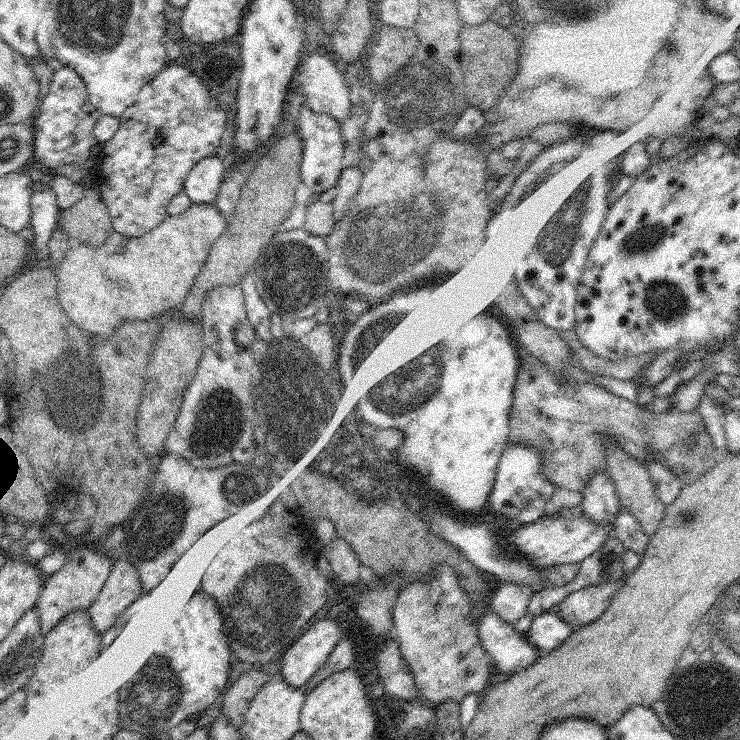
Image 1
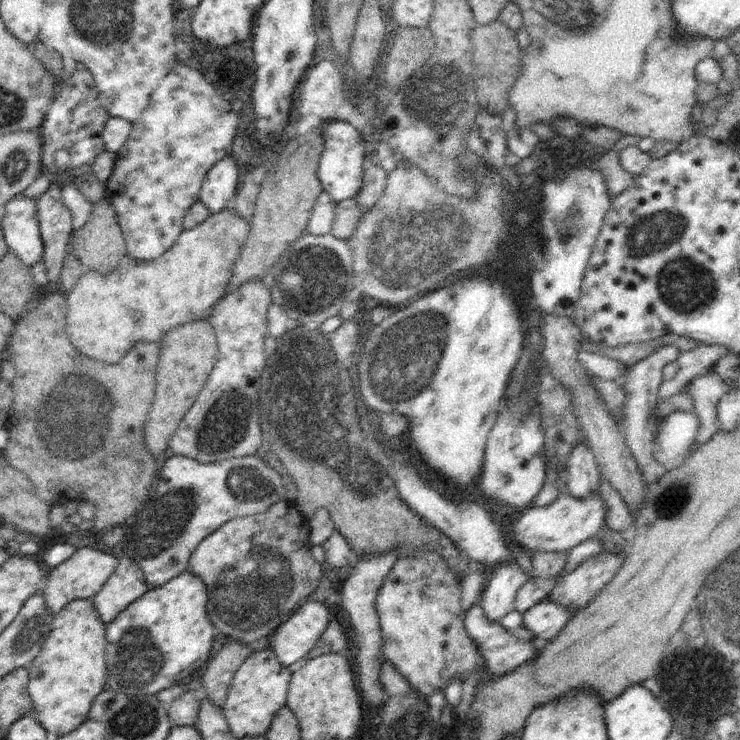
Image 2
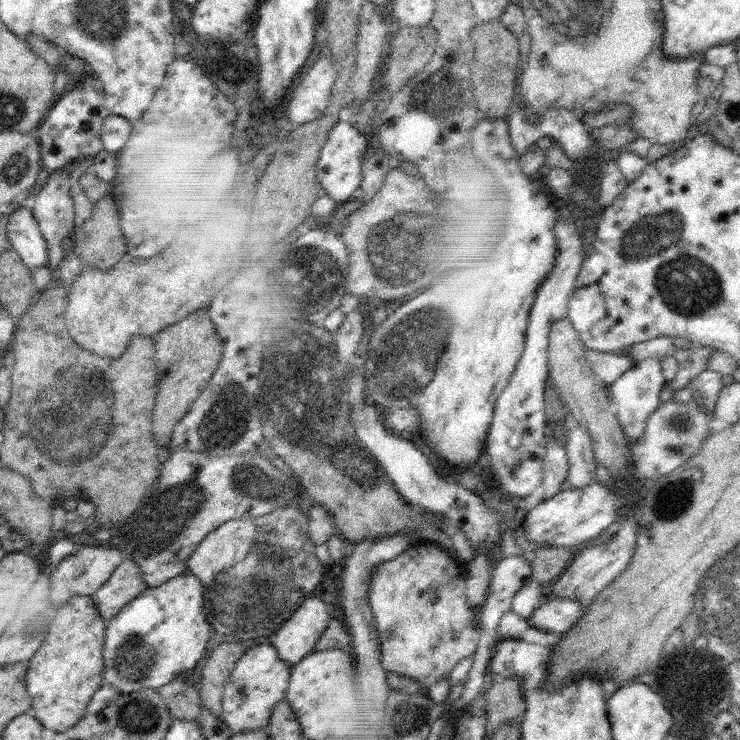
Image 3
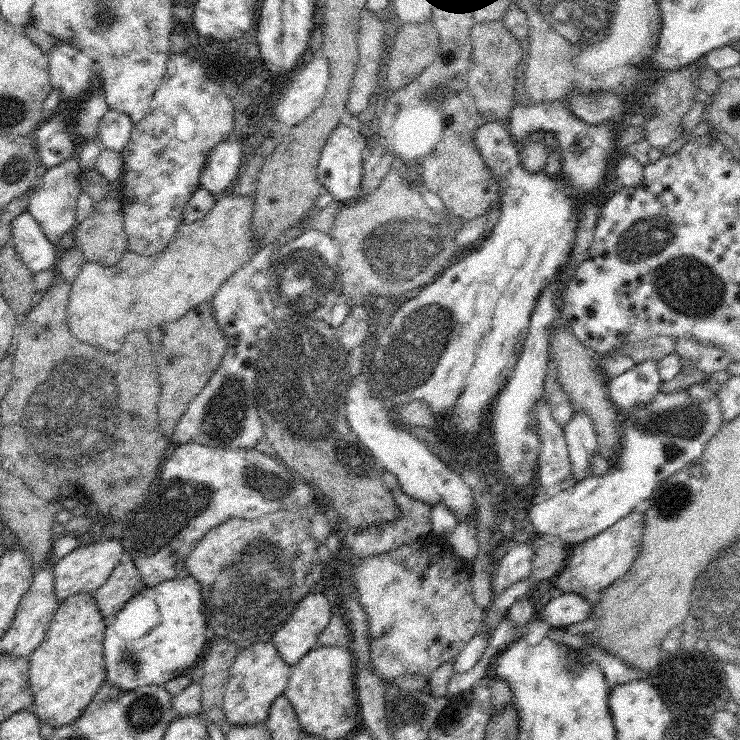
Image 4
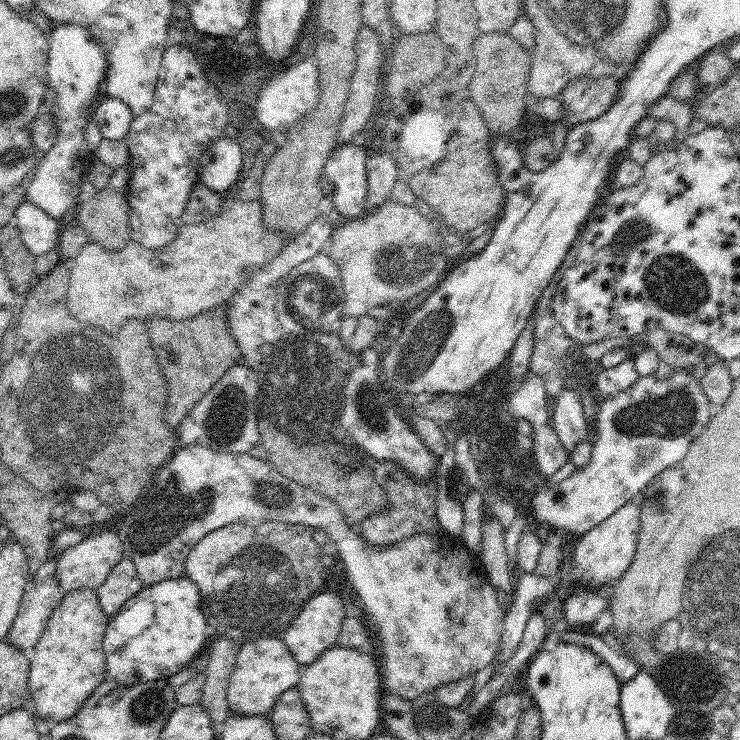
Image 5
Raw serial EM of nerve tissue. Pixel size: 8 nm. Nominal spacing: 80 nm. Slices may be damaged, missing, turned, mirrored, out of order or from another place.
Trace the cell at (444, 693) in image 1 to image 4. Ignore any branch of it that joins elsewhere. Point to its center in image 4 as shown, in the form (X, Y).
(419, 601)

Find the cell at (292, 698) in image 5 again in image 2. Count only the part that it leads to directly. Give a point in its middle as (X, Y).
(284, 734)

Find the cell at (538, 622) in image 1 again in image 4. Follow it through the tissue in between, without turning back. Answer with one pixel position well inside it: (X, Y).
(562, 612)

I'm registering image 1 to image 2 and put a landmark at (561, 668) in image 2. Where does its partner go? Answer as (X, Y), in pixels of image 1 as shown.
(569, 677)

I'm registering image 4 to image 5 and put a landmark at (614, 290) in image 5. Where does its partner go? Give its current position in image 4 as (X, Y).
(627, 293)

